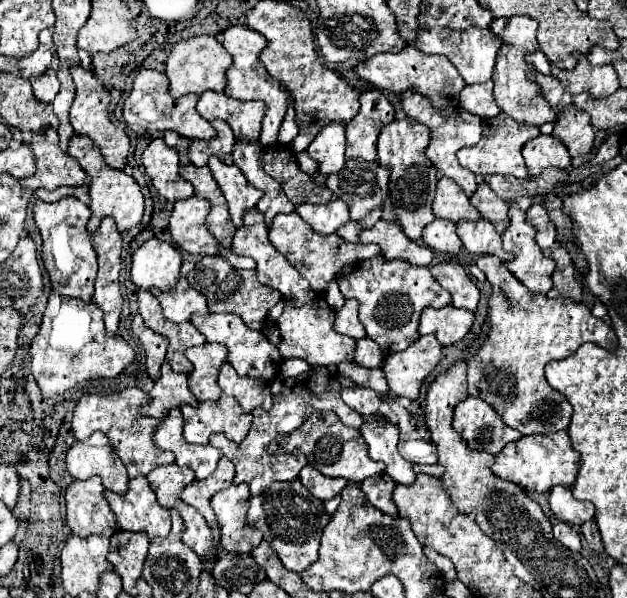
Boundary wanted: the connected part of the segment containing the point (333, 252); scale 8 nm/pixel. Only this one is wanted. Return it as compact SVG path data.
M296 212L278 214L268 230L268 236L274 248L280 254L284 254L286 260L310 282L310 288L314 292L324 292L328 282L342 270L342 266L350 266L356 264L358 260L374 258L380 254L380 248L376 244L350 244L344 242L344 238L340 238L338 234L330 234L330 236L316 234Z

